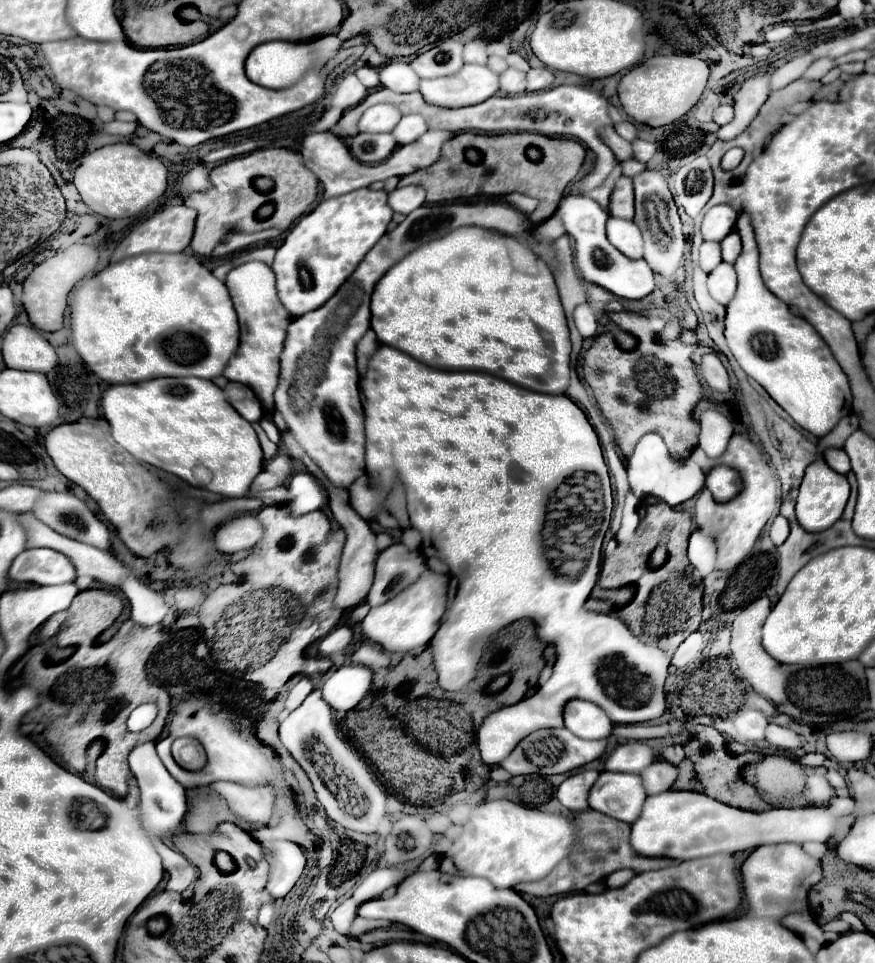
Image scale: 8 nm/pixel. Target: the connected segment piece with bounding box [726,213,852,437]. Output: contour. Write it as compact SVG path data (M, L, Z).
M740 213L736 233L742 239L742 253L734 263L738 291L726 311L728 347L738 365L756 379L802 429L816 437L824 437L842 419L846 401L852 399L848 375L842 371L818 331L766 289L758 271L758 247L746 213Z

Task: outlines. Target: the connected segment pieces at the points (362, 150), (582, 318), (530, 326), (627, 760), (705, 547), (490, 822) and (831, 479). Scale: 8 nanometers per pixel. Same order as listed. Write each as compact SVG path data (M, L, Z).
M360 133L350 139L350 153L360 163L380 163L390 157L394 147L396 141L390 133L380 133L380 135Z
M582 303L582 305L576 307L576 311L574 311L574 323L576 323L576 327L578 327L578 331L580 331L580 335L584 339L592 337L596 333L598 325L596 325L594 313L592 313L592 309L590 309L588 303Z
M468 225L462 229L454 229L452 233L446 233L444 237L436 241L428 241L408 253L402 261L398 261L378 283L372 295L372 329L380 343L392 345L394 349L400 349L408 353L410 357L422 361L424 365L446 369L446 371L488 371L488 373L500 373L500 377L508 379L510 383L516 383L524 389L538 391L538 393L552 393L562 395L570 383L570 333L566 325L566 317L560 305L558 289L554 283L554 277L548 269L548 265L528 247L528 241L524 237L512 237L502 235L494 229L484 229L476 225Z
M642 741L618 745L610 759L606 761L606 771L622 771L622 773L640 773L654 761L654 753Z
M694 531L690 535L690 547L688 547L688 559L694 569L698 569L702 575L708 575L714 571L716 563L716 547L710 539L700 539L700 531Z
M508 799L484 801L472 809L470 819L462 827L462 835L448 851L456 869L442 869L440 859L440 871L486 877L496 887L506 889L522 881L538 881L546 877L568 855L572 841L574 829L562 815L528 809Z
M818 455L806 469L806 475L802 479L802 485L800 485L800 493L798 493L798 501L796 501L796 517L798 517L798 523L806 529L806 531L824 531L828 529L830 525L834 525L842 511L844 511L844 505L848 501L848 495L850 495L850 485L848 485L848 479L840 473L836 473L834 469L830 469L824 461L822 455Z

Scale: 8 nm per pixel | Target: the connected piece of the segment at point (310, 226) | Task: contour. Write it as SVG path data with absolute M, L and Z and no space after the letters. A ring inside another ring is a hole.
M356 189L348 195L324 199L314 211L302 215L276 251L276 265L272 263L278 297L284 307L294 317L300 317L324 305L386 233L390 221L392 209L386 203L386 191L372 189Z

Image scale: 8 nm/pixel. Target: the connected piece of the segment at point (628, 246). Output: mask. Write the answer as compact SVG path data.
M610 217L608 225L608 241L626 257L642 259L642 233L632 221Z

